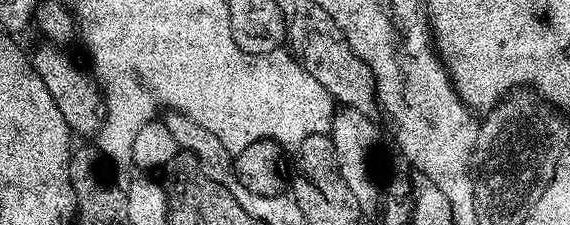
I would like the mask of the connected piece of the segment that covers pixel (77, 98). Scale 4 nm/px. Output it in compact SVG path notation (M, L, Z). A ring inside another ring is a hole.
M43 42L36 52L30 53L31 65L37 70L41 82L53 94L53 102L57 102L57 108L65 117L69 130L76 136L98 137L103 119L107 111L103 105L103 89L98 80L86 67L83 68L62 47L53 43Z

